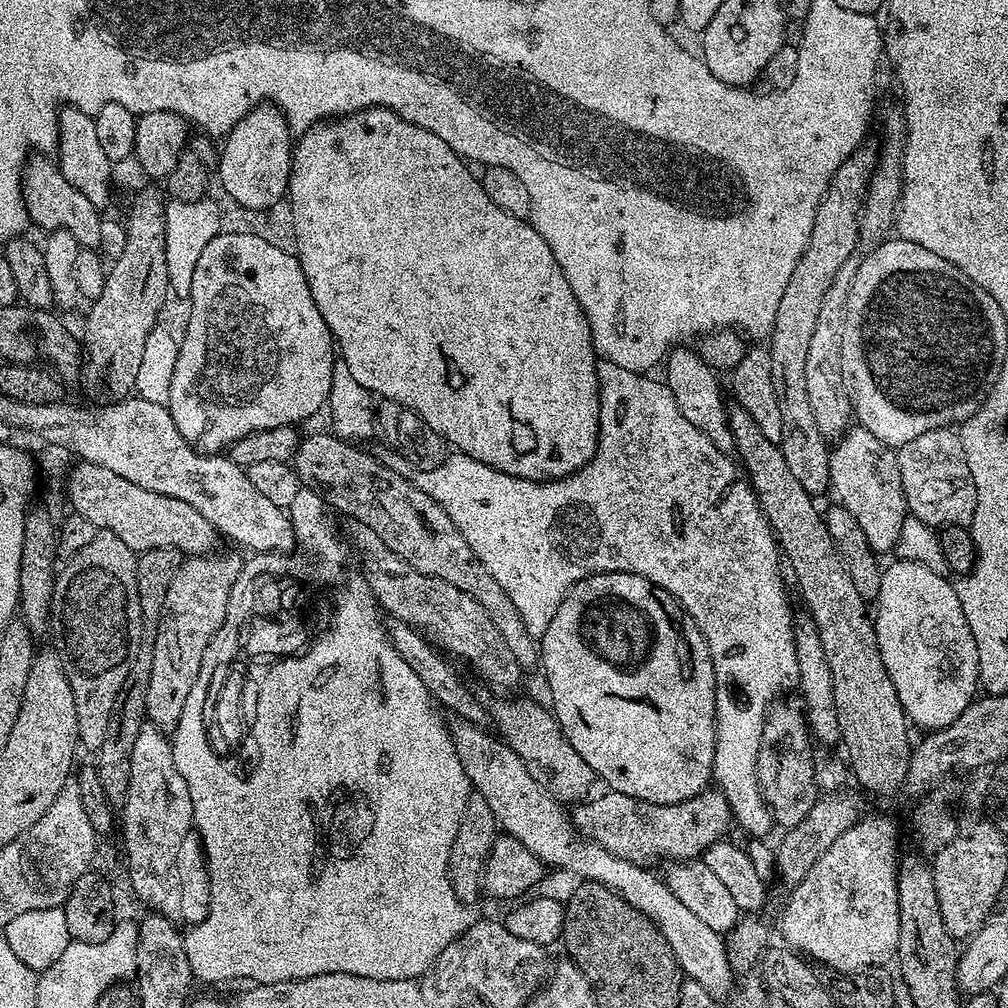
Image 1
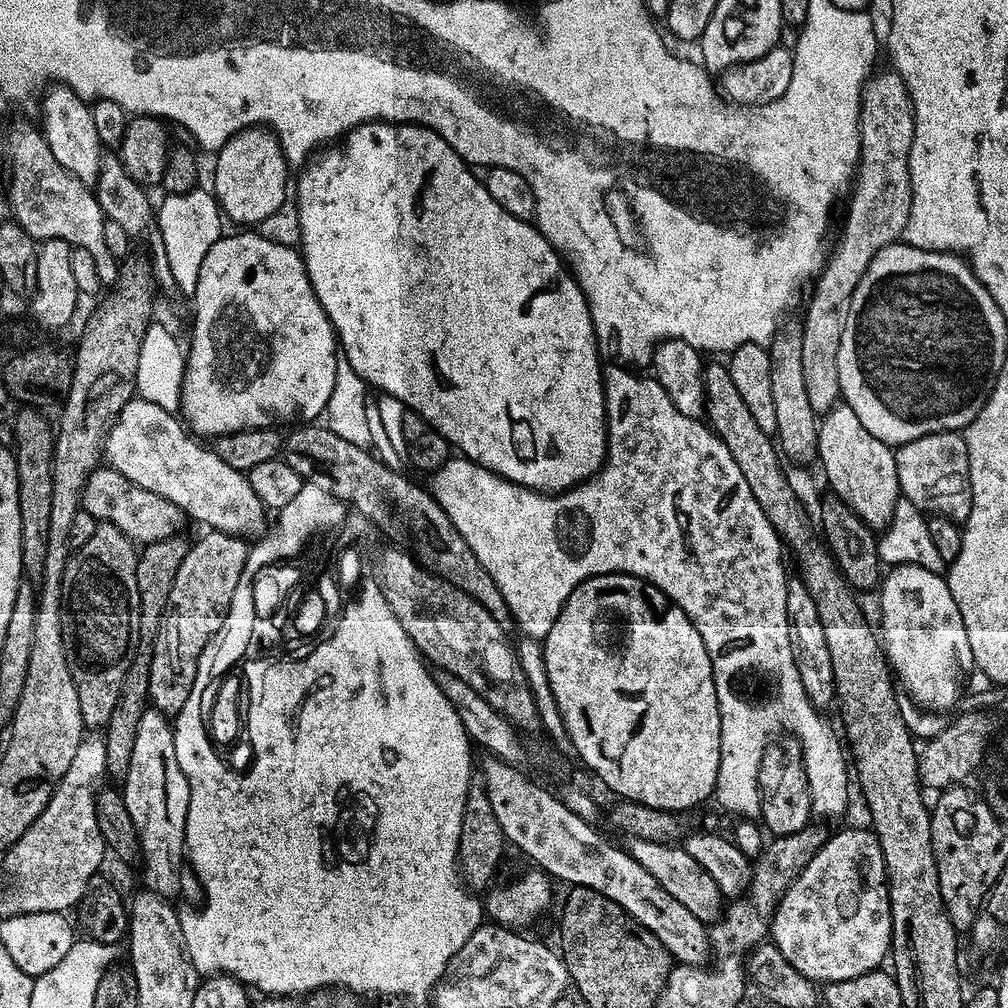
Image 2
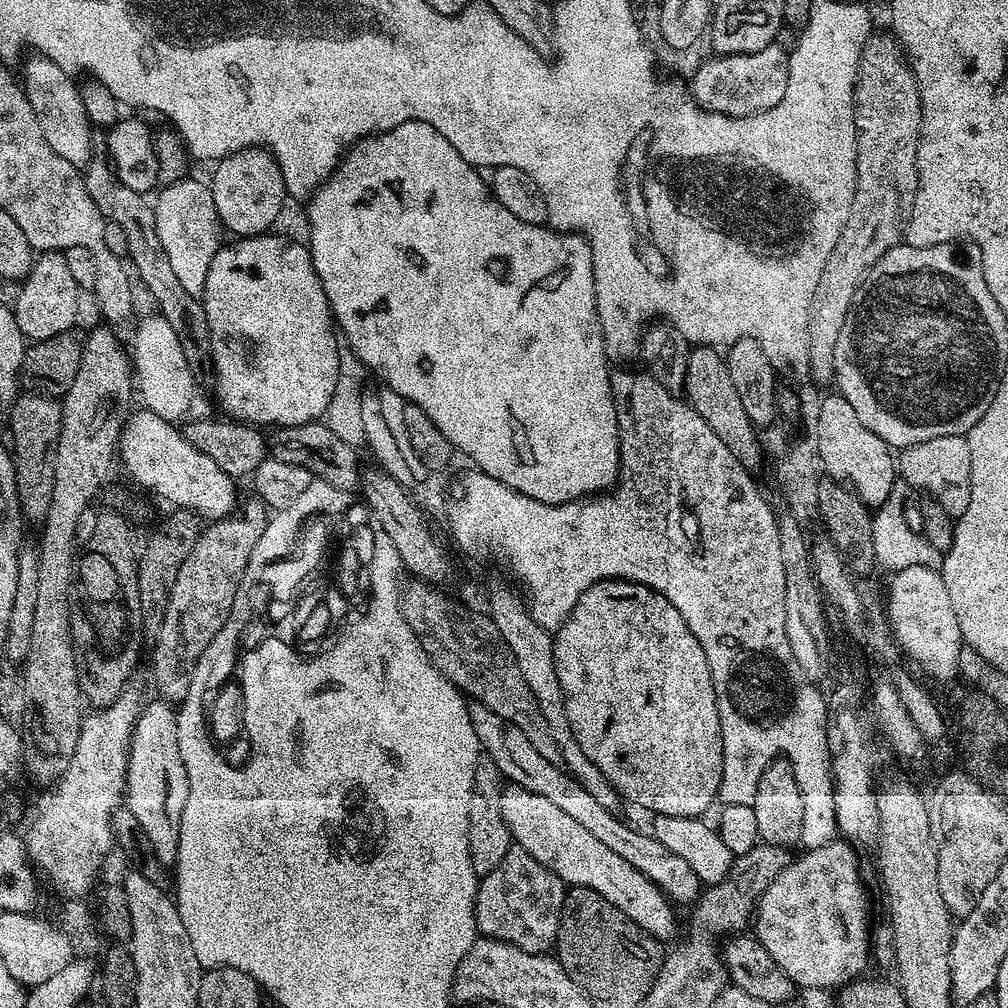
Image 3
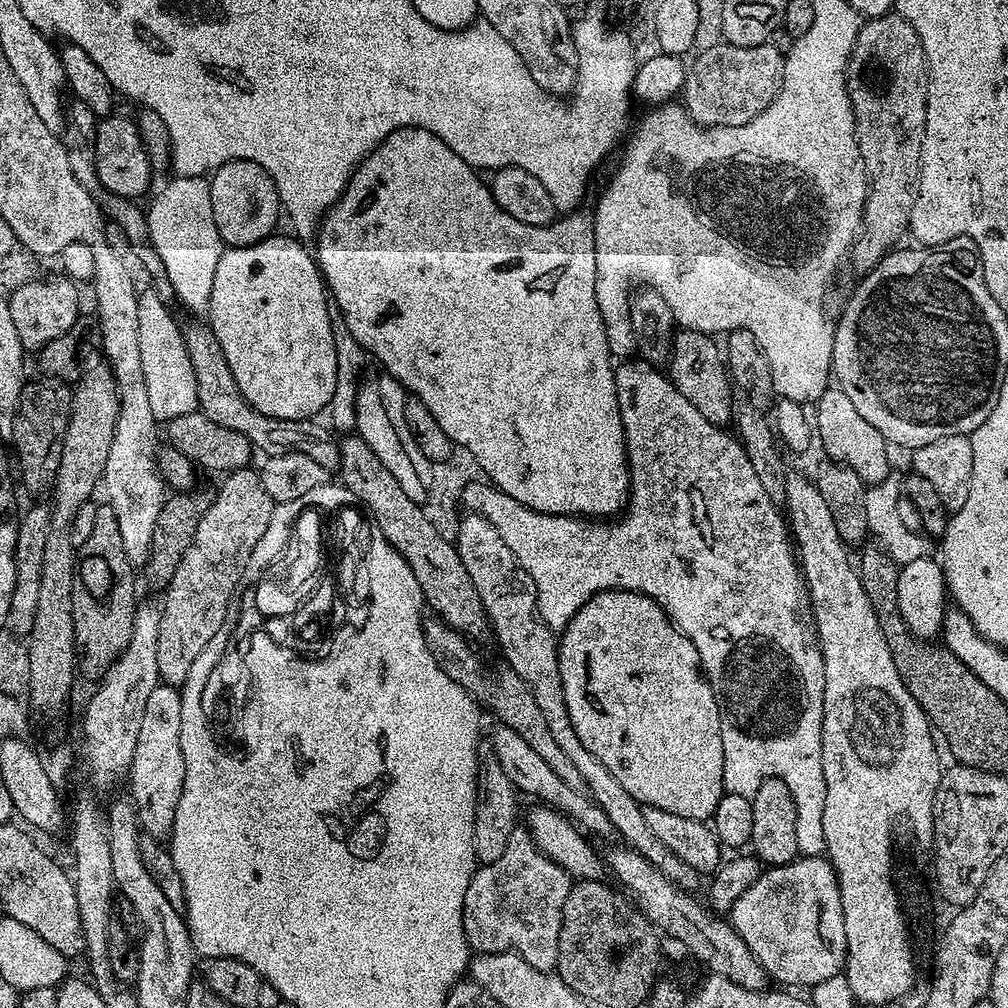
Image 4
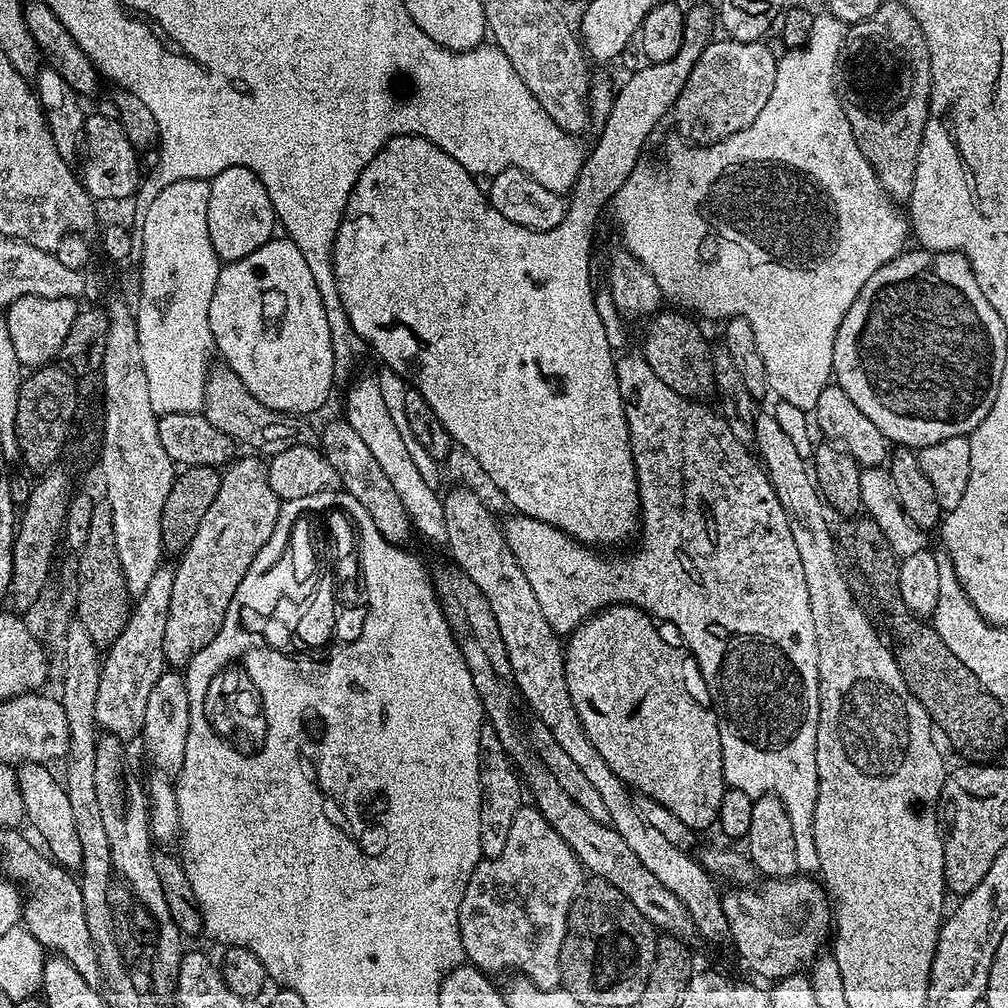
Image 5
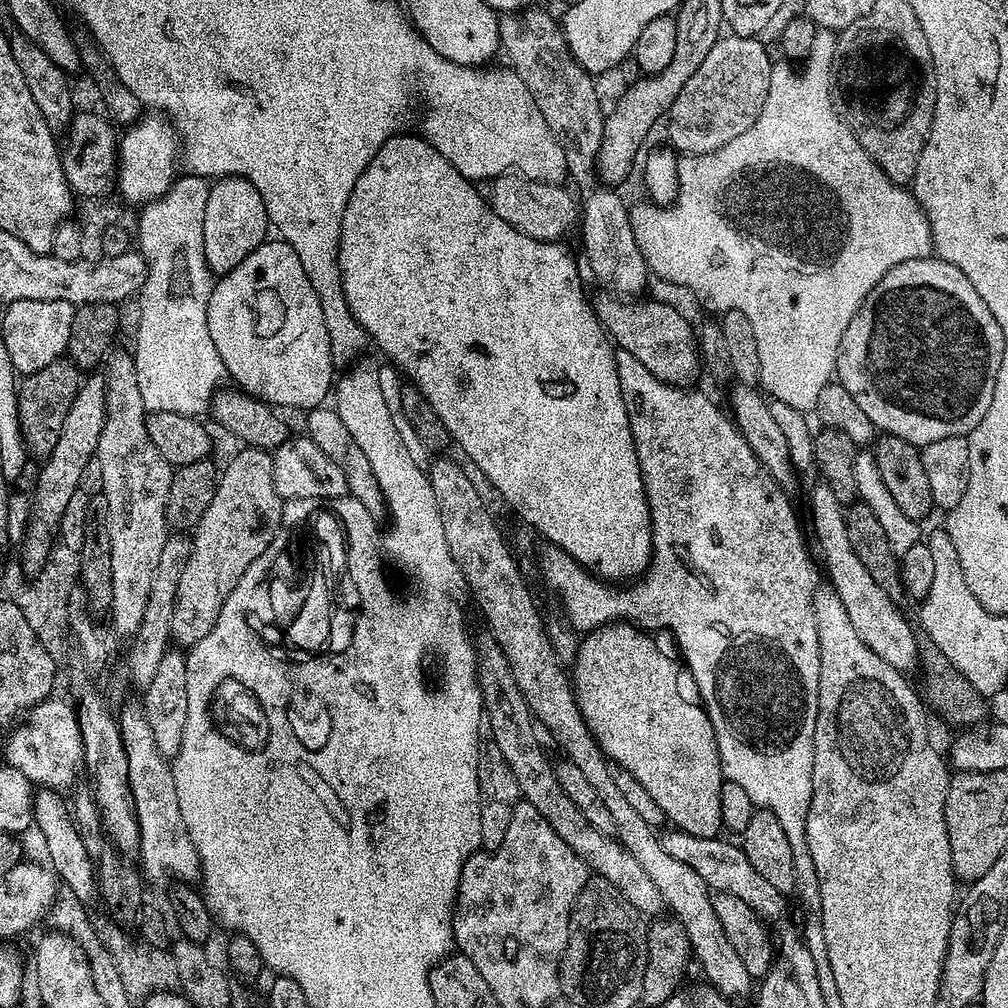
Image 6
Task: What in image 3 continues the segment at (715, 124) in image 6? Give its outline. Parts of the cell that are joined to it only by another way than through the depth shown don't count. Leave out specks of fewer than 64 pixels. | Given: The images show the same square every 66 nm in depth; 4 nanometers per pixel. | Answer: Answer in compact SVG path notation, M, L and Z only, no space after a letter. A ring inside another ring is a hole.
M774 43L750 54L711 55L691 75L693 100L708 112L730 117L750 117L770 110L770 106L778 106L782 94L786 94L786 82L790 78L789 55Z

